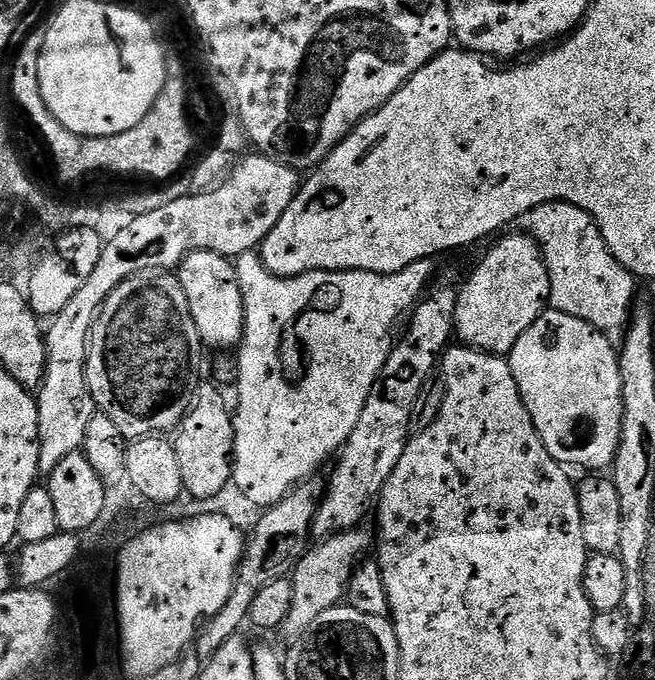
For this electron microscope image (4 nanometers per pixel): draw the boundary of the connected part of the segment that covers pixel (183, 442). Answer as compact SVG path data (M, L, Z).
M201 383L196 389L192 406L174 436L178 466L184 491L196 500L212 500L232 484L232 451L234 450L233 409L224 401L215 383Z

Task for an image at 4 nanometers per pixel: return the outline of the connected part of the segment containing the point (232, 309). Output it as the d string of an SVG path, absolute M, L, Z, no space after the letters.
M189 252L188 259L178 269L178 279L186 294L186 302L190 302L190 314L194 314L194 326L198 326L198 334L209 349L232 348L244 339L244 295L238 282L236 265L227 256L216 252Z

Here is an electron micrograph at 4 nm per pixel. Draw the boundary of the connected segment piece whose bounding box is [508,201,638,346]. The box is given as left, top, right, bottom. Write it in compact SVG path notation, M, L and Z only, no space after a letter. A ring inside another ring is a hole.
M556 201L518 215L508 228L514 234L529 234L540 246L550 274L549 307L580 318L594 326L614 346L619 345L636 301L638 280L611 254L593 216L568 201Z

